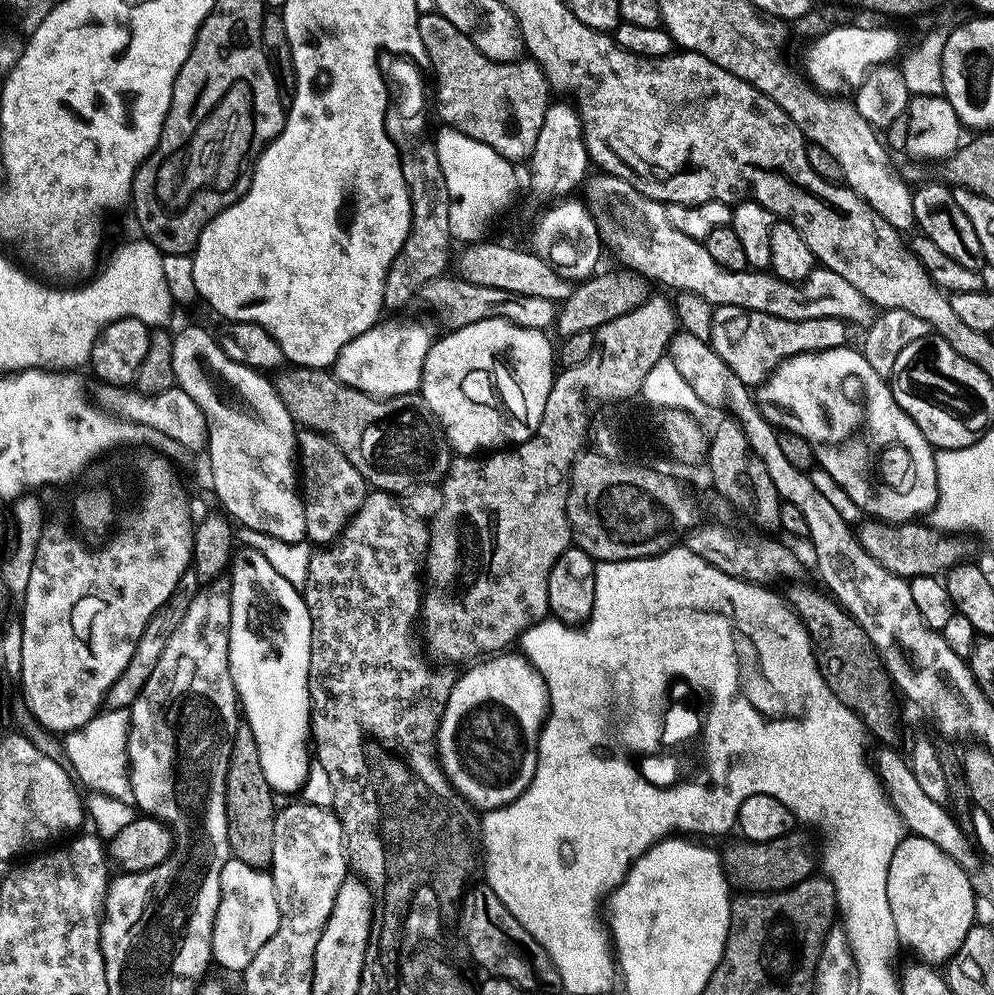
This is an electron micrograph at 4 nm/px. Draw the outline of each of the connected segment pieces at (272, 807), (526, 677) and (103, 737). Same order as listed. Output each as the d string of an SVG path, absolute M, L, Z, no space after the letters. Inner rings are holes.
M237 723L232 736L232 749L226 770L226 822L228 823L228 850L246 866L267 869L274 854L274 822L278 811L277 797L266 782L262 761L258 759L258 746L250 726Z
M496 654L491 658L481 659L469 667L473 667L469 672L463 673L461 671L456 685L452 687L450 698L444 707L444 714L440 719L440 735L438 737L438 759L440 761L440 767L448 775L448 780L457 792L477 810L491 810L506 806L510 802L514 802L514 798L518 798L518 794L522 794L530 786L530 782L534 778L534 770L536 769L536 747L540 741L540 729L544 727L544 717L548 715L548 687L544 684L543 678L538 675L535 668L521 655L508 655L512 654Z
M106 708L98 712L95 718L91 719L83 728L78 731L69 733L65 737L64 752L65 761L75 776L75 779L83 786L88 788L87 791L99 793L114 800L122 802L133 807L136 799L134 798L133 788L130 786L128 778L128 726L131 711L124 708Z

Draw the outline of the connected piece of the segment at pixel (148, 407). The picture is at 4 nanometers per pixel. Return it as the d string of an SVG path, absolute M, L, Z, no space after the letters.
M96 382L93 385L93 388L92 385L90 388L90 396L100 411L128 423L151 426L153 429L165 433L167 437L180 442L190 454L205 451L208 442L206 418L203 410L198 406L198 402L194 402L194 398L190 398L190 394L186 394L186 390L175 387L170 390L162 390L162 394L146 394L136 391L135 387L123 384Z

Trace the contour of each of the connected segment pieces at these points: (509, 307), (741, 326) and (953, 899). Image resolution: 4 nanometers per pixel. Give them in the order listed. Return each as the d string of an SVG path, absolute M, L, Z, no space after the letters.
M451 274L439 276L425 286L422 296L430 303L445 308L452 315L451 323L455 328L490 318L502 318L523 328L543 332L551 329L557 320L558 304L552 300L536 298L533 295L510 293L509 290L498 290L491 286L472 285L463 278L455 280Z
M738 306L713 307L710 343L714 351L730 366L730 370L743 384L759 386L775 372L784 360L807 352L821 352L842 348L849 343L849 325L838 318L806 318L805 320L779 320L761 312L747 312Z
M905 835L894 858L890 858L890 870L886 874L886 898L890 902L890 914L894 914L896 939L912 952L917 952L919 959L933 966L943 965L962 946L973 925L977 923L976 904L978 897L972 887L972 877L950 854L946 854L934 842L926 842L921 836Z

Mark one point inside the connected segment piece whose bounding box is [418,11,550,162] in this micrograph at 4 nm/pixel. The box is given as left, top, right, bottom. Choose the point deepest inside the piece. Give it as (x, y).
(502, 103)

